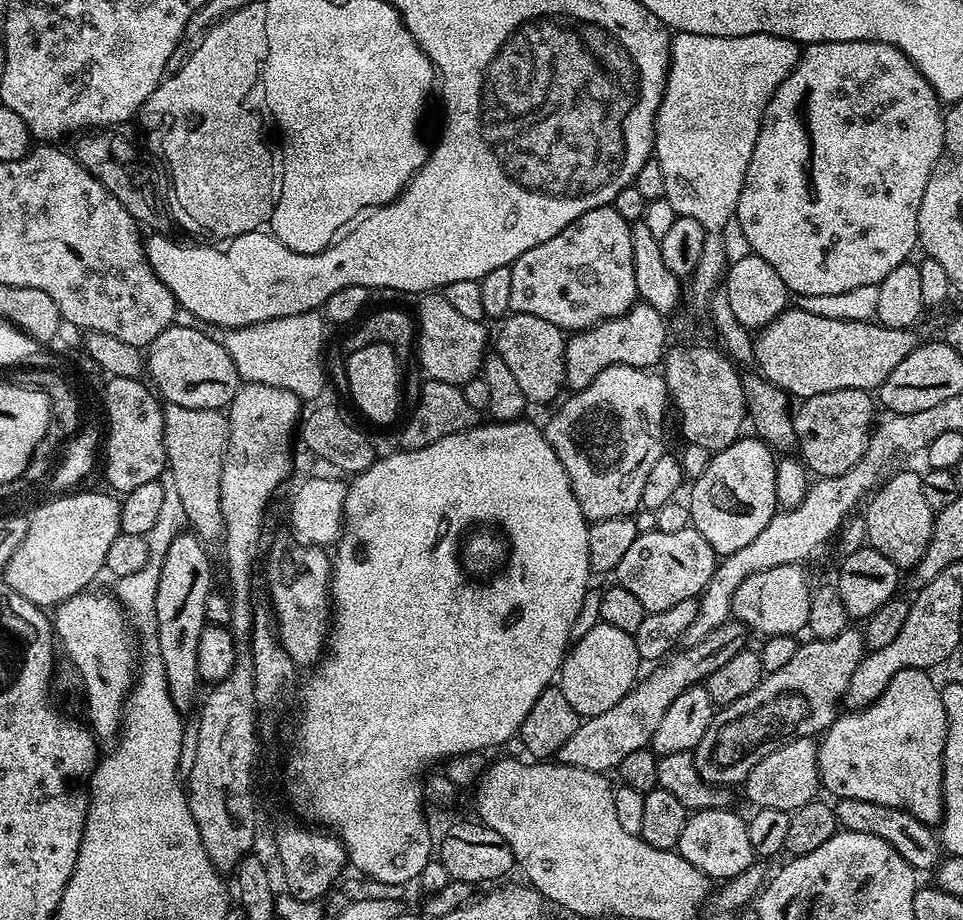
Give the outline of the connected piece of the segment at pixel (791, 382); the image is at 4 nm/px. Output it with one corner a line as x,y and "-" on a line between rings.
789,306
755,333
752,351
759,375
773,387
792,398
807,398
830,390
879,389
890,370
916,349
914,333
912,328
886,328
867,320
818,318

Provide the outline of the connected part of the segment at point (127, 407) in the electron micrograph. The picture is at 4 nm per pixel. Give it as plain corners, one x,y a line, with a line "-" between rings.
113,376
107,381
107,383
103,385
102,389
102,407
103,411
106,413
106,419
108,418
108,426
106,422
106,432
108,428
108,460
106,459
106,484
109,489
117,488
117,490
112,490
115,490
120,494
134,490
134,486
142,486
144,483
150,482
151,480
160,480
162,476
162,474
160,474
160,471
163,470
164,472
168,463
167,450
166,446
164,445
164,404
162,403
161,397
157,395
157,393
153,391
153,389
149,387
147,383
145,383
146,385
144,385
143,382
144,380
140,378
136,379
134,377

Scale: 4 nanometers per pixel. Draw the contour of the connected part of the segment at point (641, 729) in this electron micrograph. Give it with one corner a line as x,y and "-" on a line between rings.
729,622
714,629
697,644
685,647
685,652
677,651
669,655
653,667
656,669
648,677
645,675
637,679
622,698
622,702
618,702
618,706
597,716
581,719
578,730
574,730
574,735
568,739
566,746
562,746
562,750
556,752
555,759
561,764
578,766
591,772
608,774
611,773
611,768
612,771
619,769
622,758
634,754
634,750
642,750
651,745
654,730
658,730
658,722
662,722
662,714
666,714
670,702
674,702
678,694
707,681
709,674
718,670
722,662
730,662
734,654
741,652
745,647
744,635
746,629
743,624

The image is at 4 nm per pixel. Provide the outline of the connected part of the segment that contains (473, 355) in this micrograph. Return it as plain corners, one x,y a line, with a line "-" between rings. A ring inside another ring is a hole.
439,291
423,293
417,300
420,301
416,304
414,316
418,321
418,356
420,352
423,375
429,380
461,386
481,375
484,358
490,348
490,332
483,328
485,325
455,312

